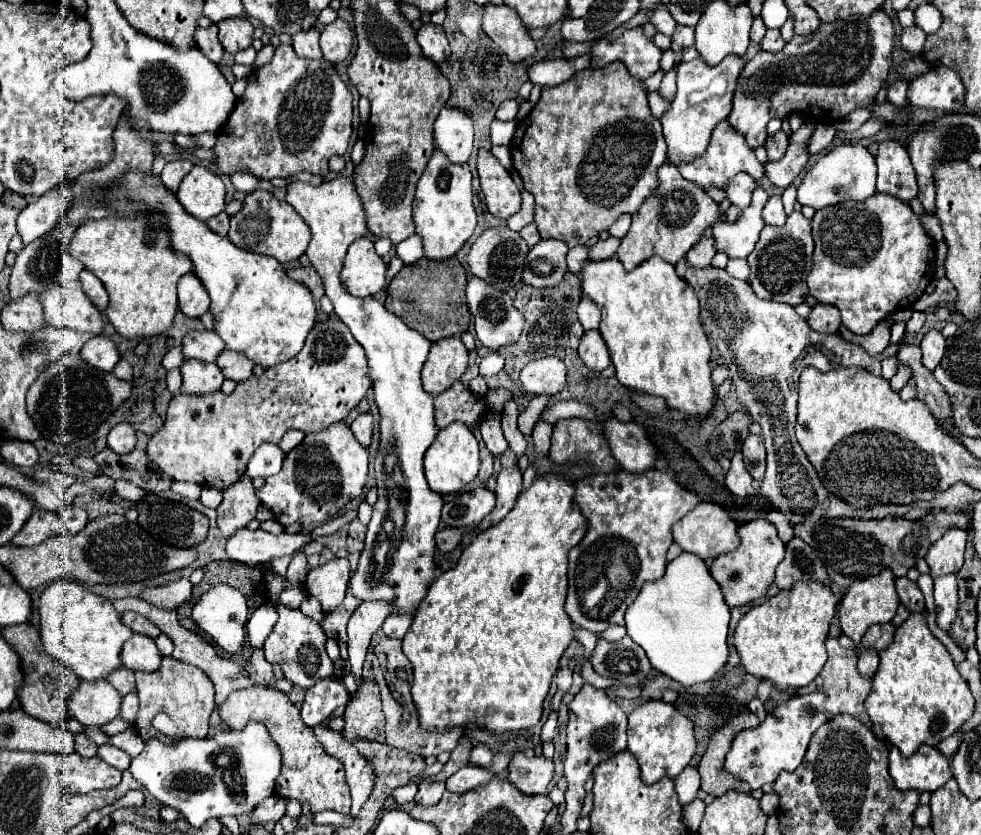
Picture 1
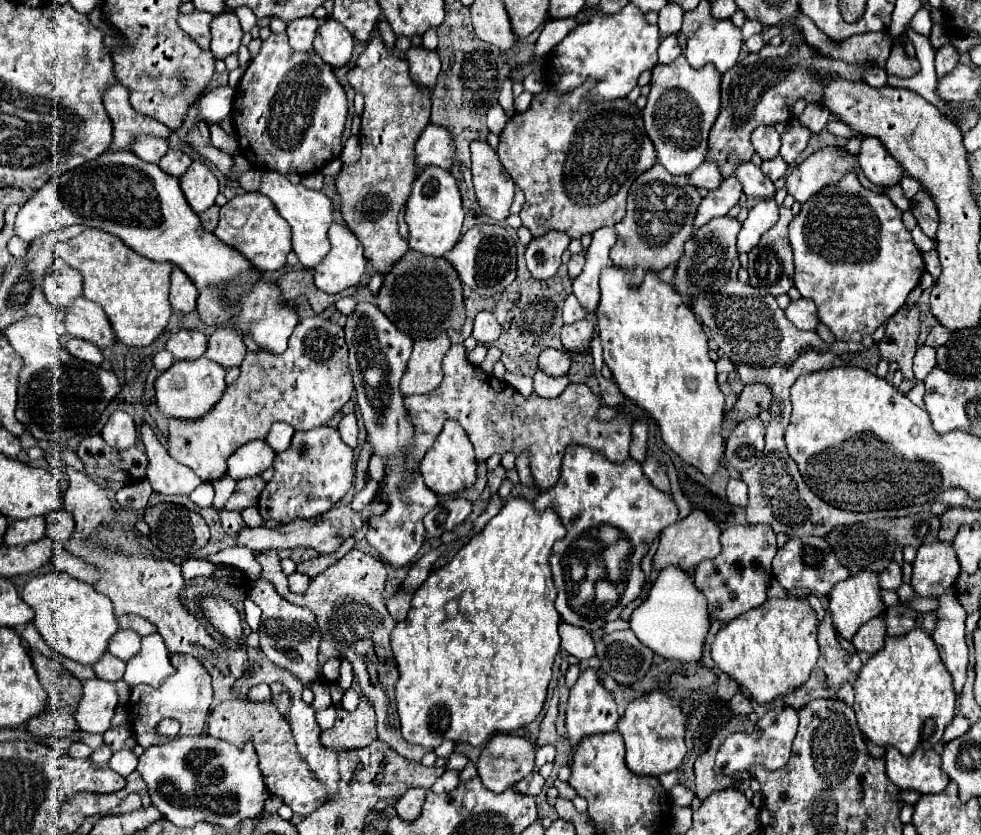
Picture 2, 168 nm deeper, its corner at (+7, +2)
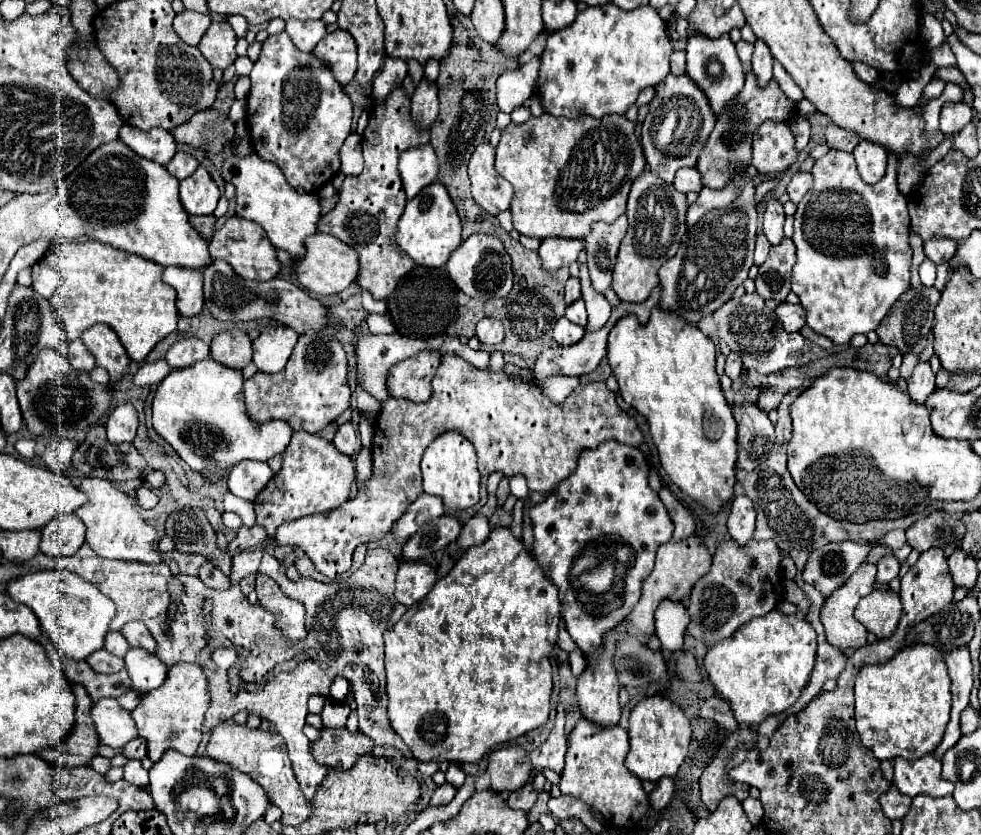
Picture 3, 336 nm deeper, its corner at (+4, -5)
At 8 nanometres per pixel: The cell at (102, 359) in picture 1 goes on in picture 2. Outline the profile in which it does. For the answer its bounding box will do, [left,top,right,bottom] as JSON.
[66,339,104,365]

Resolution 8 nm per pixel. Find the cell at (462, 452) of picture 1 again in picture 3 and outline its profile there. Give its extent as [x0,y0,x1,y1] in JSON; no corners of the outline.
[421,432,481,510]

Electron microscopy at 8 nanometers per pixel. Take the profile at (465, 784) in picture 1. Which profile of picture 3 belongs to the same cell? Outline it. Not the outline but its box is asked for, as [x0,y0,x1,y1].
[429,782,457,806]

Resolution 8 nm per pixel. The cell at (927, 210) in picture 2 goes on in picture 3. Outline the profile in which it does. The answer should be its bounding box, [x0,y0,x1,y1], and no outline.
[925,238,957,264]

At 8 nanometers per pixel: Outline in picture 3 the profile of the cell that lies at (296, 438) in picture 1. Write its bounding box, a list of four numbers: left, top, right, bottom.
[153,358,291,482]

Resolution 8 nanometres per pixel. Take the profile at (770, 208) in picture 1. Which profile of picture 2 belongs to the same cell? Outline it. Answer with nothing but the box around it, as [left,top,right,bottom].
[738,201,778,253]

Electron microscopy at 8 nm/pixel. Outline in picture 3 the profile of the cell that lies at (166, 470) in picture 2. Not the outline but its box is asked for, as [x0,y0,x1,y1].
[145,470,167,490]

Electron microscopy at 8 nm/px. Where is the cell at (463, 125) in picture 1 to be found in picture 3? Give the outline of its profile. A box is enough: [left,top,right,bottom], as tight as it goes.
[399,144,439,200]

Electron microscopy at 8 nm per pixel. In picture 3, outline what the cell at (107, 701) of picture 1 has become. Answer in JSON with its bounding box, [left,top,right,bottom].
[91,698,139,748]

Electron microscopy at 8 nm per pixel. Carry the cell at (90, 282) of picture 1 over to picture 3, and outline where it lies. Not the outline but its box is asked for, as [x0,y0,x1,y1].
[33,260,61,298]

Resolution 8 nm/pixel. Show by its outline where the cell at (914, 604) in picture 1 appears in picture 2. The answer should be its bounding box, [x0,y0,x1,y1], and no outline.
[878,561,902,591]

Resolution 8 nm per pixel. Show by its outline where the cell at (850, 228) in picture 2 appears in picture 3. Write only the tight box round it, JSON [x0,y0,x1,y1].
[791,150,911,344]

